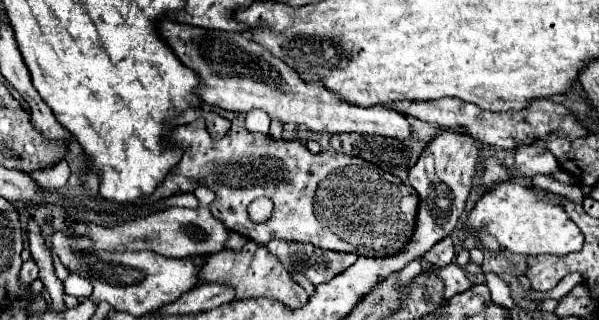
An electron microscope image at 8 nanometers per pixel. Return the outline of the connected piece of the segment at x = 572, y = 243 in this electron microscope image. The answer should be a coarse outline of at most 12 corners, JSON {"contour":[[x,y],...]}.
{"contour":[[520,183],[482,193],[466,231],[510,253],[568,255],[582,233]]}

